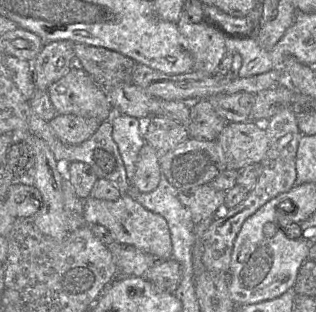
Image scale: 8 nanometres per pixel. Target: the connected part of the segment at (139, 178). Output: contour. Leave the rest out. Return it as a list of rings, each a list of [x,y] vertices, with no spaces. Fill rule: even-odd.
[[[147,142],[141,148],[136,162],[132,186],[142,193],[155,190],[160,181],[159,155]]]

